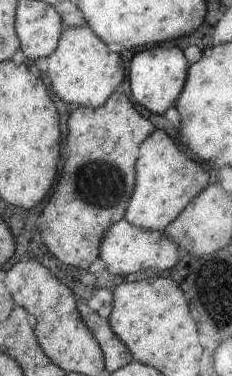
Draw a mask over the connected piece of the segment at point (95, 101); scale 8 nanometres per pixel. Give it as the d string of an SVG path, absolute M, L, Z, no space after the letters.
M86 24L78 27L63 27L56 48L46 57L45 71L50 88L60 100L72 107L82 105L97 107L106 102L124 78L124 66L119 53L111 52Z

